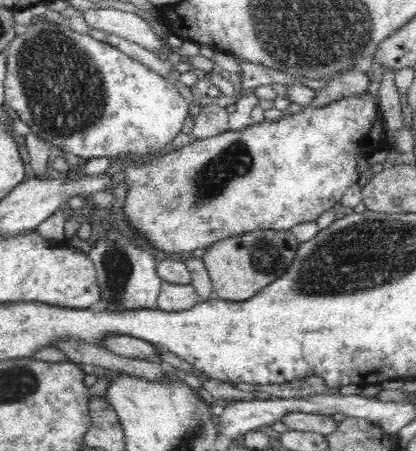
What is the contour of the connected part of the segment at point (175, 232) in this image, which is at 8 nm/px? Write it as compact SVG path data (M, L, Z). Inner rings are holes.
M368 91L362 95L348 95L348 97L338 99L334 103L328 103L324 107L308 105L304 107L303 111L292 113L289 117L281 118L279 121L251 123L250 126L241 131L224 131L216 136L195 140L159 158L128 165L117 174L117 178L120 178L123 185L127 187L123 213L125 213L125 219L129 223L128 229L132 231L132 234L141 237L143 242L151 243L154 249L164 251L164 253L188 253L188 251L206 248L220 240L254 230L288 230L298 223L316 221L322 213L326 213L328 209L340 202L343 193L348 187L356 184L362 175L357 168L359 159L366 157L370 152L376 152L385 147L385 141L386 132L382 115L380 115L379 103L374 102L374 98L370 96Z

